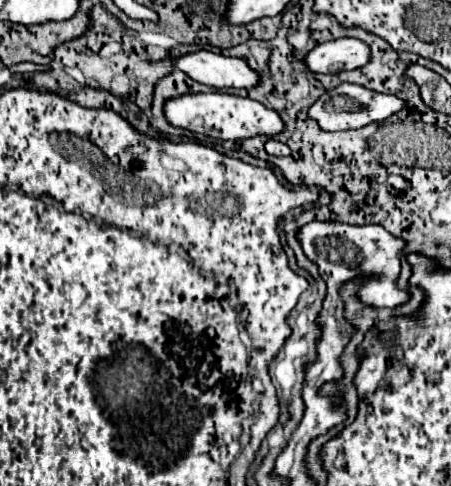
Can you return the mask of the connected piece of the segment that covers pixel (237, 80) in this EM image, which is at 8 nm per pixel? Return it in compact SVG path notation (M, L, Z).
M197 50L173 58L173 66L189 78L213 88L251 88L257 82L255 72L245 60L227 58L209 50Z

